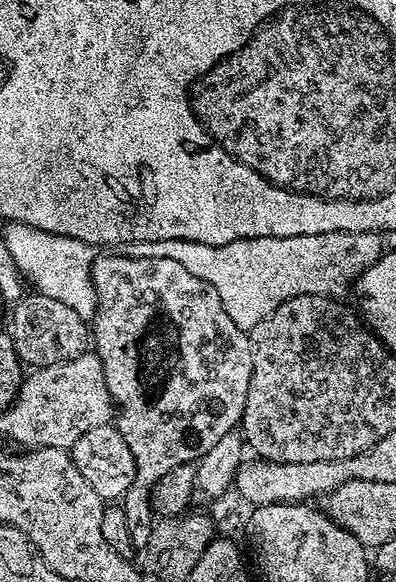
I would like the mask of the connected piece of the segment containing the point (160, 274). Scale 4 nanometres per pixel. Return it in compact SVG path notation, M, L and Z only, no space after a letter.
M127 254L127 256L99 255L94 261L94 267L90 269L90 280L94 284L94 297L98 300L92 321L92 348L102 363L106 389L113 407L116 409L118 433L128 444L128 450L132 452L133 464L136 466L132 485L122 497L120 506L125 512L130 545L135 551L140 552L148 544L149 535L156 522L150 500L150 492L156 482L176 466L199 461L202 456L208 454L208 450L212 450L212 446L216 446L216 442L220 442L220 438L224 438L224 434L235 431L241 425L244 402L248 398L248 386L252 382L254 350L247 329L236 326L236 322L232 322L232 318L228 318L216 290L212 290L212 286L208 286L208 282L196 278L196 274L184 270L184 266L180 266L180 262L172 262L172 258L144 258L133 254Z

